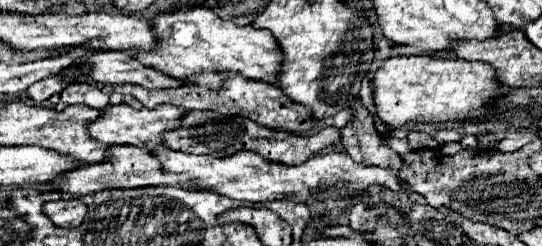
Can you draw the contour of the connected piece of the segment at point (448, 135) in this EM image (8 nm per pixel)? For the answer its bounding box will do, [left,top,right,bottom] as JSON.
[434,129,464,145]

